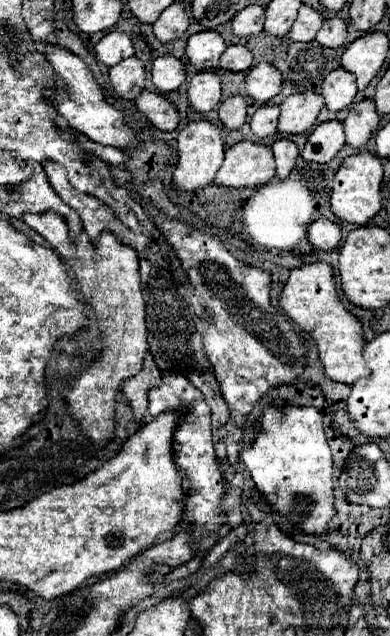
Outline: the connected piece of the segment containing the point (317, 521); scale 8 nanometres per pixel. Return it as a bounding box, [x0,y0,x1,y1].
[240,406,334,534]

